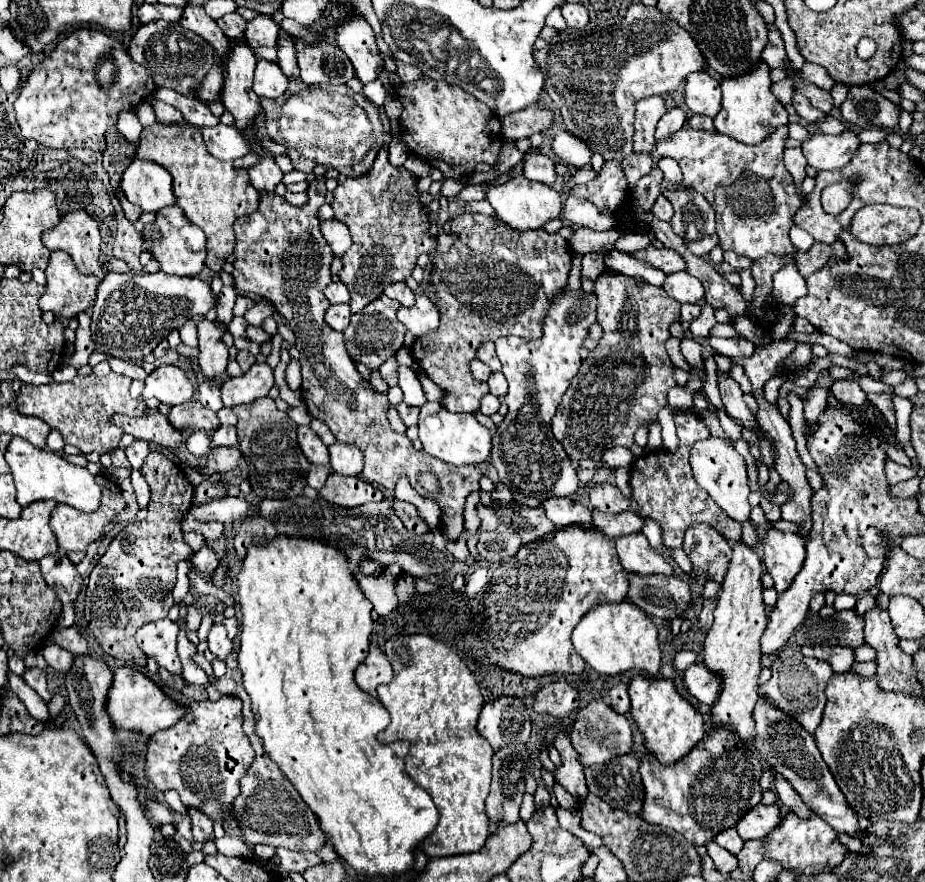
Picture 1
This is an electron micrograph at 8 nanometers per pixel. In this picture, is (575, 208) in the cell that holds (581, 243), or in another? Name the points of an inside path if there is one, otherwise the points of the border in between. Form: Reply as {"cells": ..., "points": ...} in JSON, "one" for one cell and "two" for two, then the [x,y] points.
{"cells":"two","points":[[575,228],[589,227],[594,231],[606,232],[612,229],[612,227],[615,227],[616,225]]}

